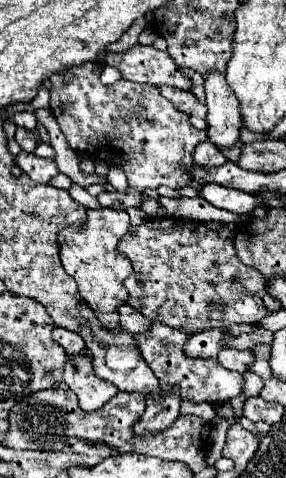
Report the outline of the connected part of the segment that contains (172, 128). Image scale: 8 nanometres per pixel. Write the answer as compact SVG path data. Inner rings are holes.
M85 62L81 66L69 68L65 74L51 76L51 110L65 134L69 146L81 156L89 156L101 160L109 166L117 166L127 174L127 182L131 188L143 192L147 188L157 190L159 186L169 186L179 190L183 186L191 186L191 174L183 172L183 166L193 166L193 152L199 142L207 138L205 130L197 130L185 112L175 108L167 98L161 96L159 86L143 86L137 82L119 80L117 84L105 86L99 80L101 66L93 62Z

